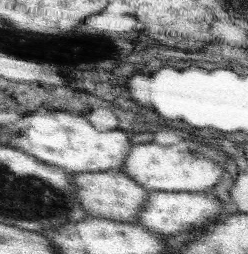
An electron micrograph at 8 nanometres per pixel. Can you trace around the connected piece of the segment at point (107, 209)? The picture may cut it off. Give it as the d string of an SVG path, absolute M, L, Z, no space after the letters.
M120 169L72 173L71 183L75 185L79 202L87 210L89 216L114 221L127 221L132 224L137 222L137 216L143 211L152 194L152 191L143 188L139 181L135 181L126 171Z

